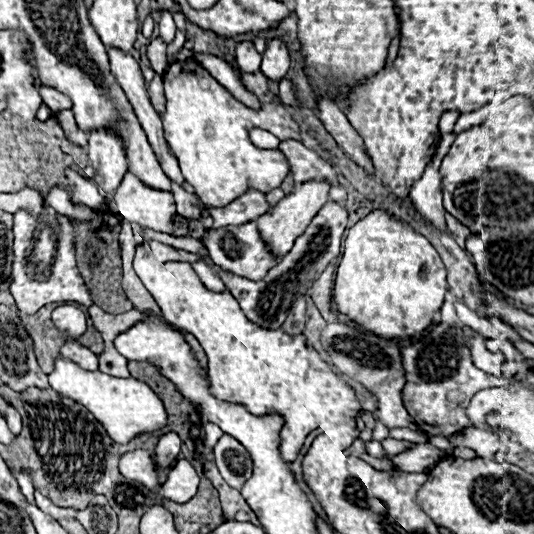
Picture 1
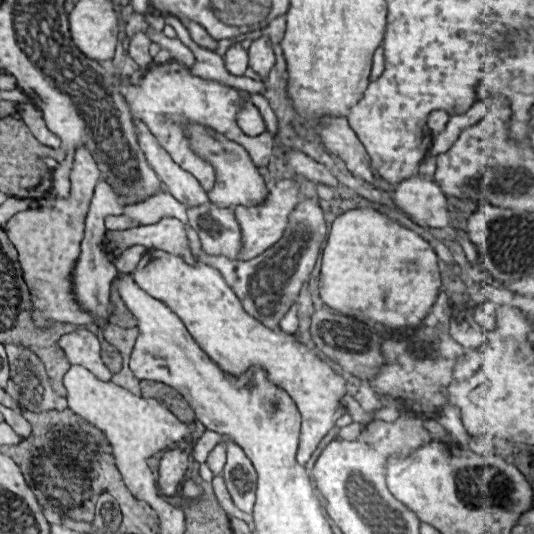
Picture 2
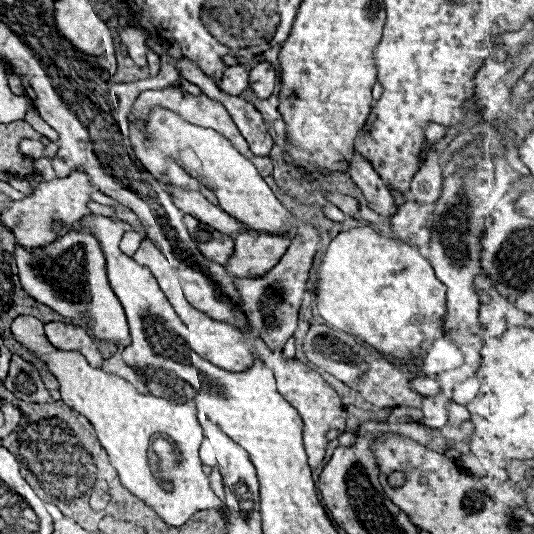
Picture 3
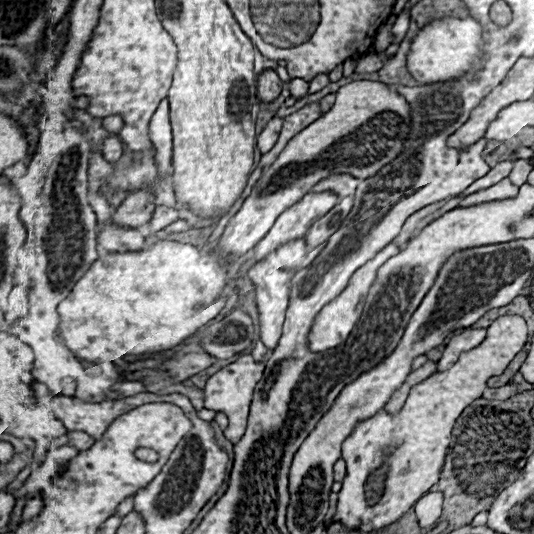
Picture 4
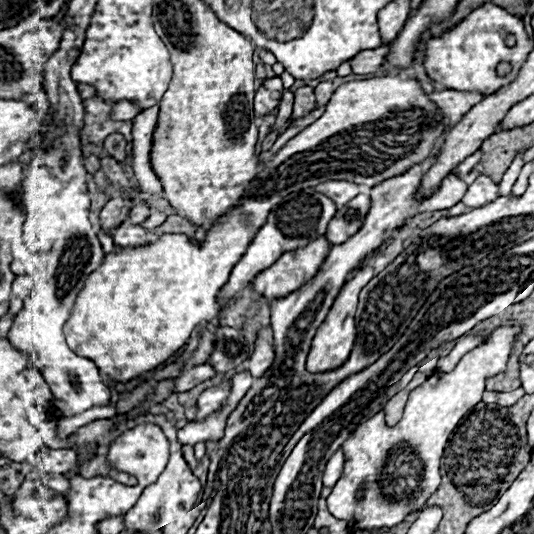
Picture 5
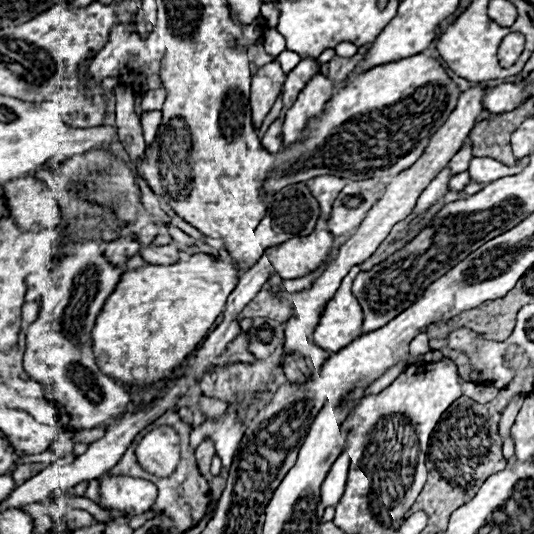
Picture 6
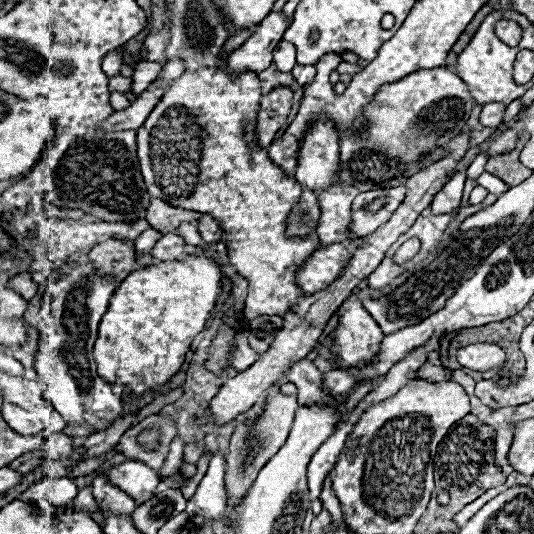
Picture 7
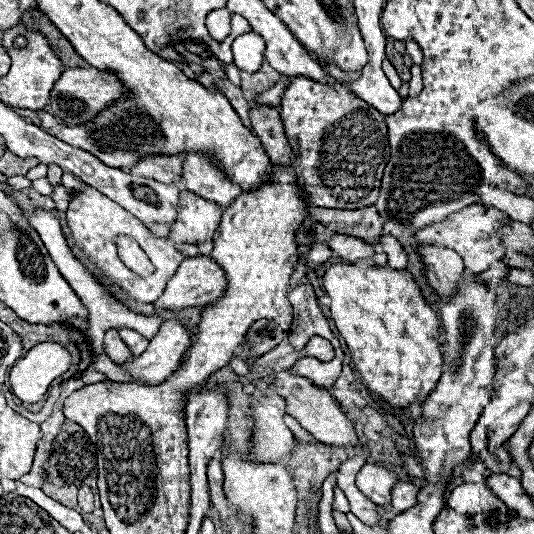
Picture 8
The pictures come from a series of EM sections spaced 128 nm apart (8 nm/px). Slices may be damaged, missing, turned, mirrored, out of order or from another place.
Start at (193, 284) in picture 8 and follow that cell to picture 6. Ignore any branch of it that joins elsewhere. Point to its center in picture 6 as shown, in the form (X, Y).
(301, 256)

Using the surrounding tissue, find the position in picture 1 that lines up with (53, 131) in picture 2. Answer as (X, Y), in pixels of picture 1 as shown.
(76, 133)

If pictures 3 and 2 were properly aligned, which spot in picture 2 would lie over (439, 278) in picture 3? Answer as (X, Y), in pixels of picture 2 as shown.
(435, 266)

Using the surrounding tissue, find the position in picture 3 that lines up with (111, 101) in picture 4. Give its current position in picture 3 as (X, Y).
(424, 104)

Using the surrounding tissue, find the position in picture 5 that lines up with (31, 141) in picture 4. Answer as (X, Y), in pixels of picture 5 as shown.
(26, 131)

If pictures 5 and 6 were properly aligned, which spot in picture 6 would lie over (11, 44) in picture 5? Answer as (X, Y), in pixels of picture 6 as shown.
(32, 44)

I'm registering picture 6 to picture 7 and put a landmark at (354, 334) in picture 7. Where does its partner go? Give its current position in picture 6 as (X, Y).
(347, 322)

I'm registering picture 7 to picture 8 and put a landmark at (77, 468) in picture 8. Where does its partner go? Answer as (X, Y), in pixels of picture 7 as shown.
(452, 467)

